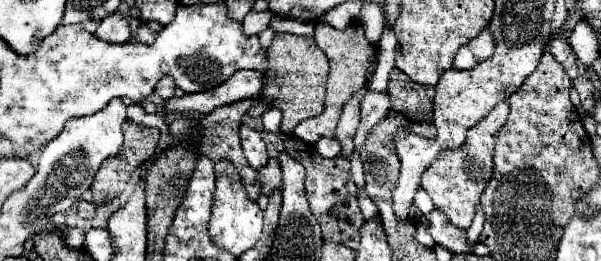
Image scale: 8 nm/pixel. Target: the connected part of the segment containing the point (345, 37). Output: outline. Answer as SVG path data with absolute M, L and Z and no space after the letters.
M318 23L316 31L314 31L314 39L318 43L318 47L326 53L326 57L330 59L330 75L328 75L328 95L326 95L326 105L322 115L312 117L312 119L304 119L296 129L294 135L308 135L308 133L318 133L318 137L326 135L326 137L334 137L334 129L338 125L340 113L342 113L342 105L354 97L356 91L360 91L366 85L366 73L376 69L376 47L374 43L370 43L364 35L364 27L360 23L350 23L344 31L334 29L332 25L324 25Z

